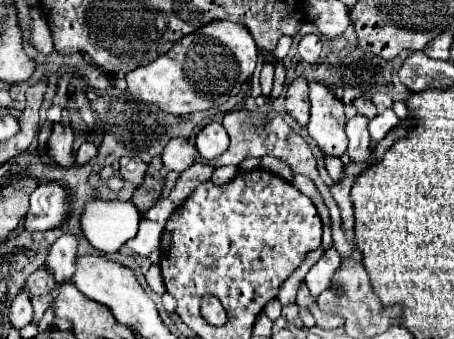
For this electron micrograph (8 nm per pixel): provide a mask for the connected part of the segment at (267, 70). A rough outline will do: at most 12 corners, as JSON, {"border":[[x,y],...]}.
{"border":[[262,64],[260,74],[262,96],[272,92],[274,64]]}

